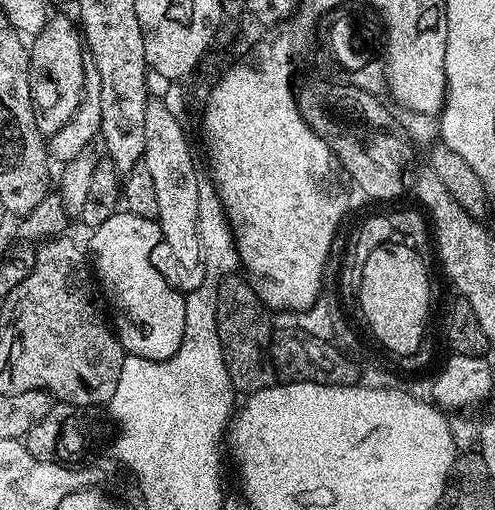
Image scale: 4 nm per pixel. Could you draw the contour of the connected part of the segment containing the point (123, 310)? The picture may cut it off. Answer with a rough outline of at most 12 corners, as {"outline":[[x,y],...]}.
{"outline":[[123,209],[87,245],[124,352],[164,361],[184,294],[151,259],[158,220]]}

